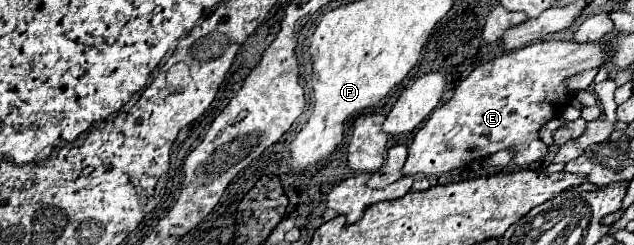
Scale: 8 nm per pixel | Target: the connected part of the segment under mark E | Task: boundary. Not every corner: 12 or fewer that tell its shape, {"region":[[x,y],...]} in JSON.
{"region":[[537,41],[461,81],[415,133],[403,175],[497,151],[541,161],[565,81],[599,43]]}

